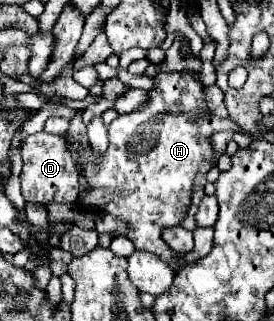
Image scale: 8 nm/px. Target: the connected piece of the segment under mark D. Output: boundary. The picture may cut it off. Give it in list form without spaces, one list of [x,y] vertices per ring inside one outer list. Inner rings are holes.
[[[40,131],[29,135],[21,147],[23,155],[23,171],[21,171],[21,193],[25,201],[49,205],[49,203],[75,203],[79,195],[79,173],[75,169],[75,161],[71,159],[65,139],[59,135],[51,135]]]

